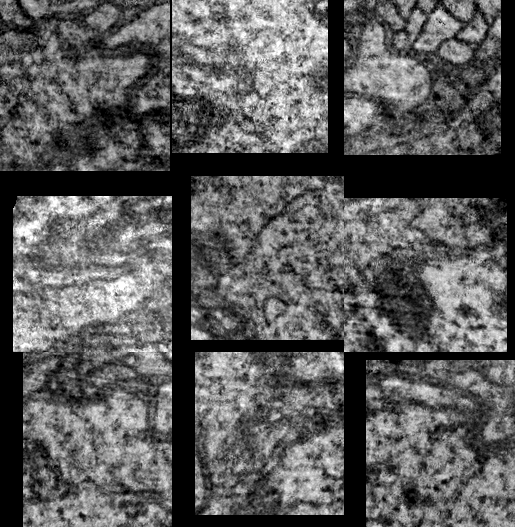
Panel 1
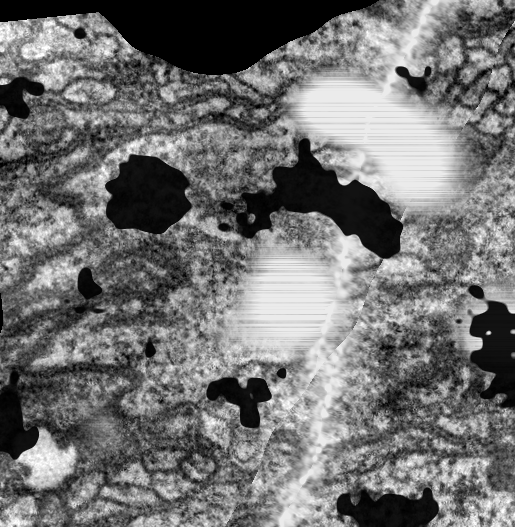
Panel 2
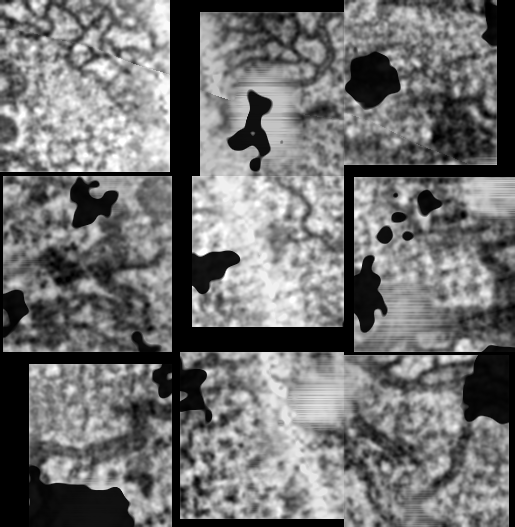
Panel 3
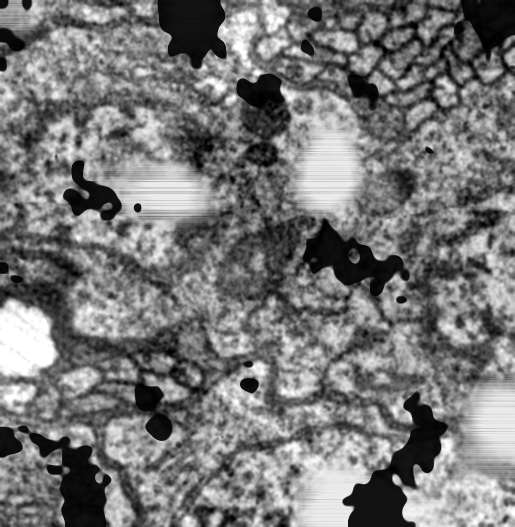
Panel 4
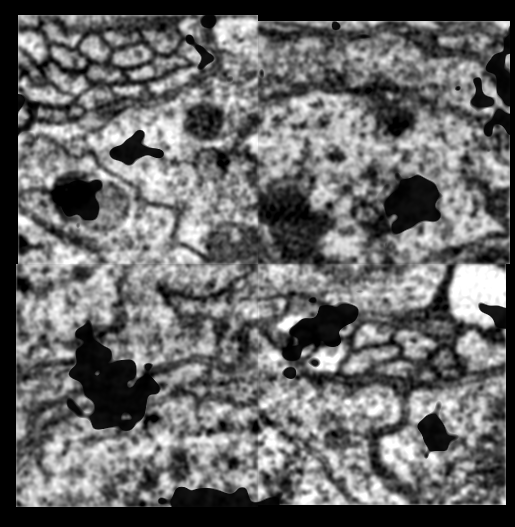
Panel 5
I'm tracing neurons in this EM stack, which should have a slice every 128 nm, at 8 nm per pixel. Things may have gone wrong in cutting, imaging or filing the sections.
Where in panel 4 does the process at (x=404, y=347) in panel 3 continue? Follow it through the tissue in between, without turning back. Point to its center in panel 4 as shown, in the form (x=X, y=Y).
(x=187, y=372)

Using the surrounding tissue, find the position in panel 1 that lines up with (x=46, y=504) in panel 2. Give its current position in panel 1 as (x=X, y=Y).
(x=75, y=371)

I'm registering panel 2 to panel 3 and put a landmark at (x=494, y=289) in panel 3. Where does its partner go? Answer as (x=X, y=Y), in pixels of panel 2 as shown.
(x=107, y=421)

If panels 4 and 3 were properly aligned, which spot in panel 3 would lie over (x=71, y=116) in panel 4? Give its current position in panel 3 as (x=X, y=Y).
(x=467, y=98)

